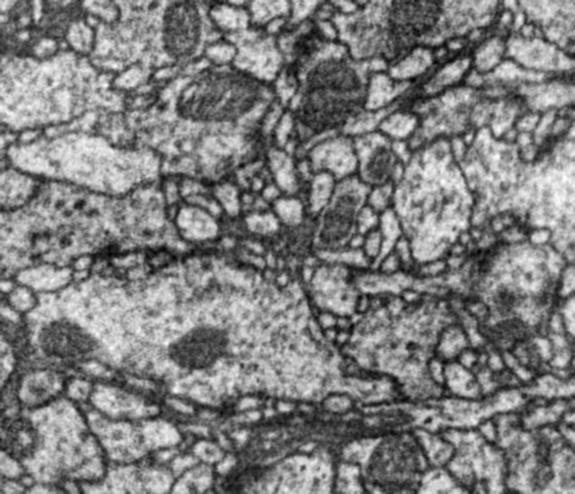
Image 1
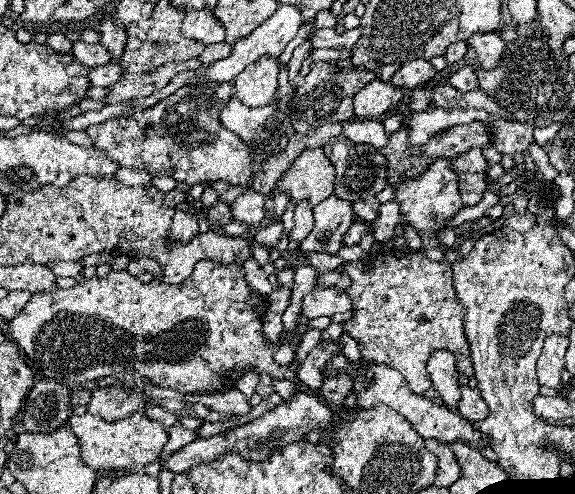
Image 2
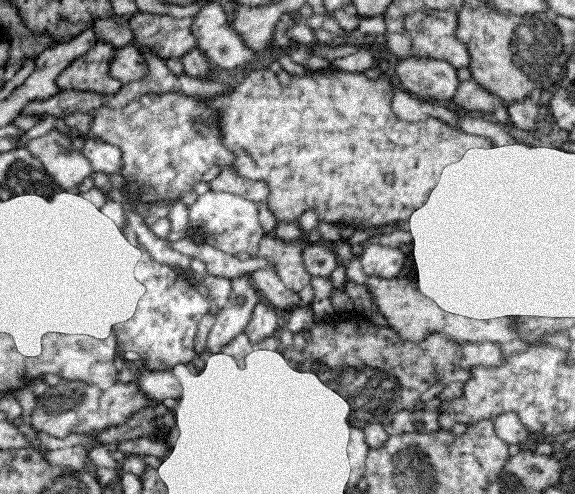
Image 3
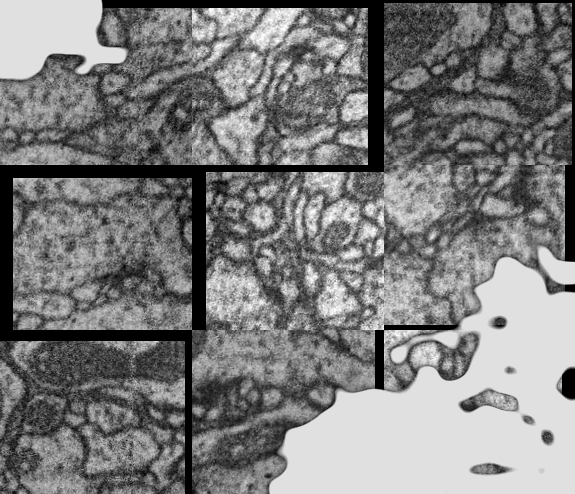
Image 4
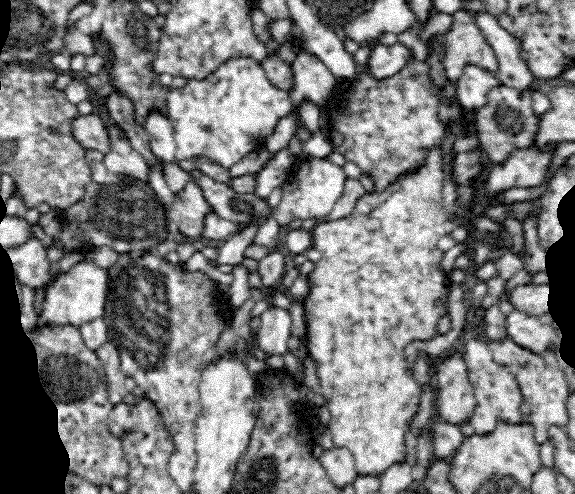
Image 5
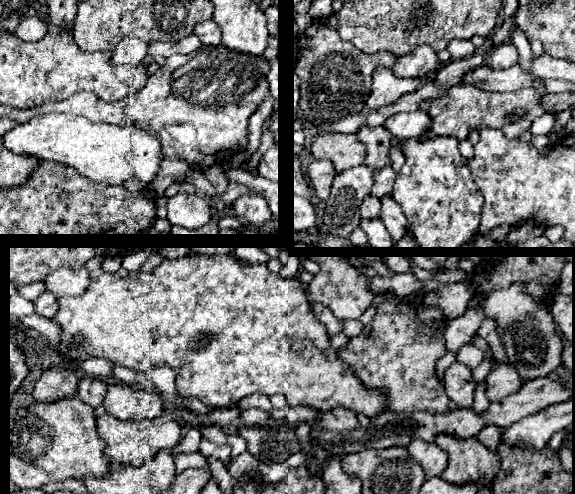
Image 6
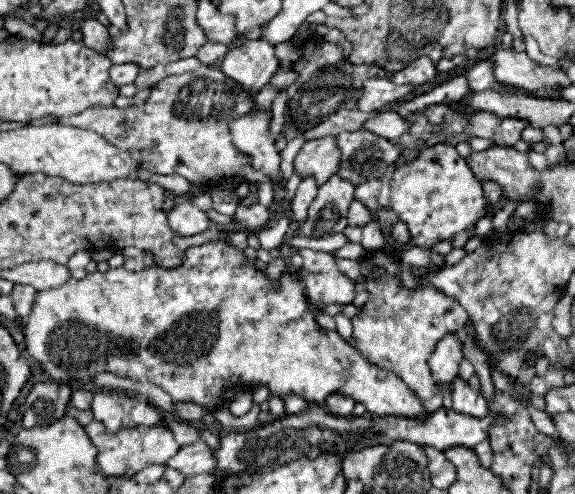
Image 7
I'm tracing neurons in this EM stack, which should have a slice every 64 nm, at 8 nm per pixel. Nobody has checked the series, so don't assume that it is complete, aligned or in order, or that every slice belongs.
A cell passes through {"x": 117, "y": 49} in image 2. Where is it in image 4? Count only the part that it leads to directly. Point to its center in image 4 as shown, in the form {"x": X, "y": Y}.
{"x": 109, "y": 23}

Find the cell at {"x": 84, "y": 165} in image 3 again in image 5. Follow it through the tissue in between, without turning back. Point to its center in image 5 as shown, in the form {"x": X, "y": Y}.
{"x": 390, "y": 13}

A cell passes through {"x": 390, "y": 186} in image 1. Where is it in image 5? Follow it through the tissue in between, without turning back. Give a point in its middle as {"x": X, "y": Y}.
{"x": 219, "y": 174}

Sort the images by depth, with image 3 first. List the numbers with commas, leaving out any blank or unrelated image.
3, 5, 6, 1, 7, 4, 2

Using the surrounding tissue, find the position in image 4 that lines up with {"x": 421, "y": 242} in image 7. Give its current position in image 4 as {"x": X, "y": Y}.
{"x": 404, "y": 238}

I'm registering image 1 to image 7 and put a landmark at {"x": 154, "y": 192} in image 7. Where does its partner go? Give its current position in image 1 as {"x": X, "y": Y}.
{"x": 160, "y": 193}

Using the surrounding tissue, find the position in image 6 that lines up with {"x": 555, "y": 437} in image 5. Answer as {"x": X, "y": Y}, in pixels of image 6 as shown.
{"x": 87, "y": 492}

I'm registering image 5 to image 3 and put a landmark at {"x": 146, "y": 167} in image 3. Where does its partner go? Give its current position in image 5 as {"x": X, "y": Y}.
{"x": 368, "y": 111}

